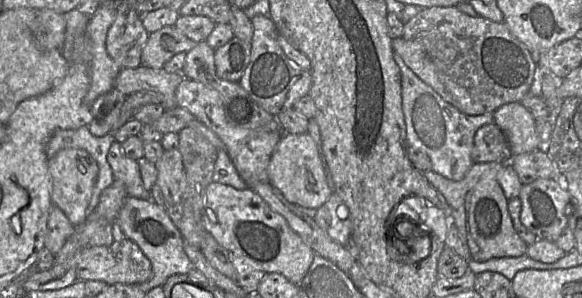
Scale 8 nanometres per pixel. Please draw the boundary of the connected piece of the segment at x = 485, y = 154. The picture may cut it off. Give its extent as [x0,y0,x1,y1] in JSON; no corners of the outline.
[472,124,514,164]

